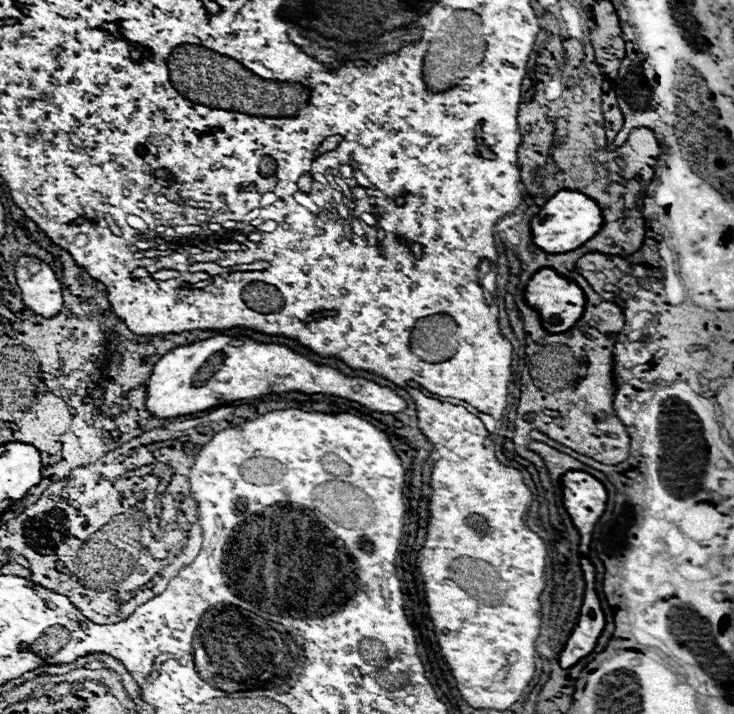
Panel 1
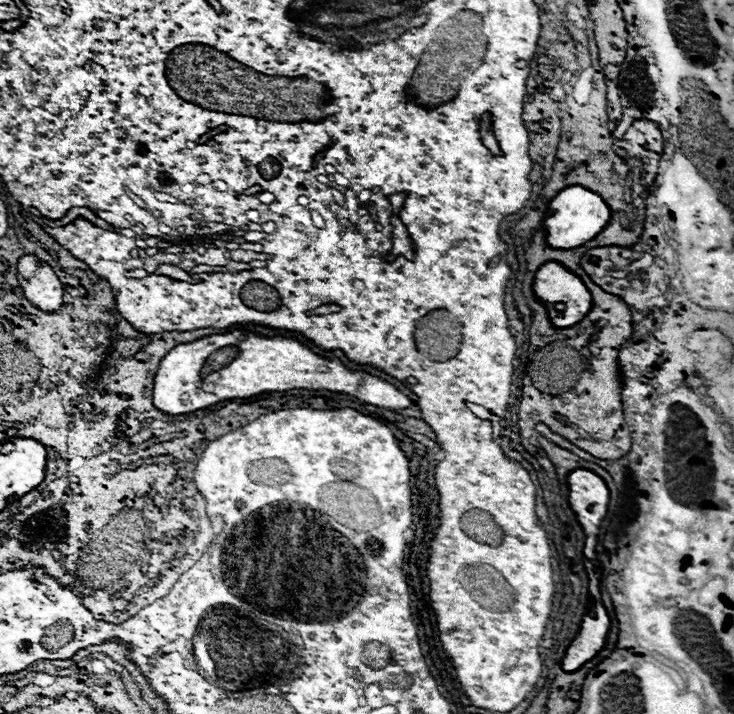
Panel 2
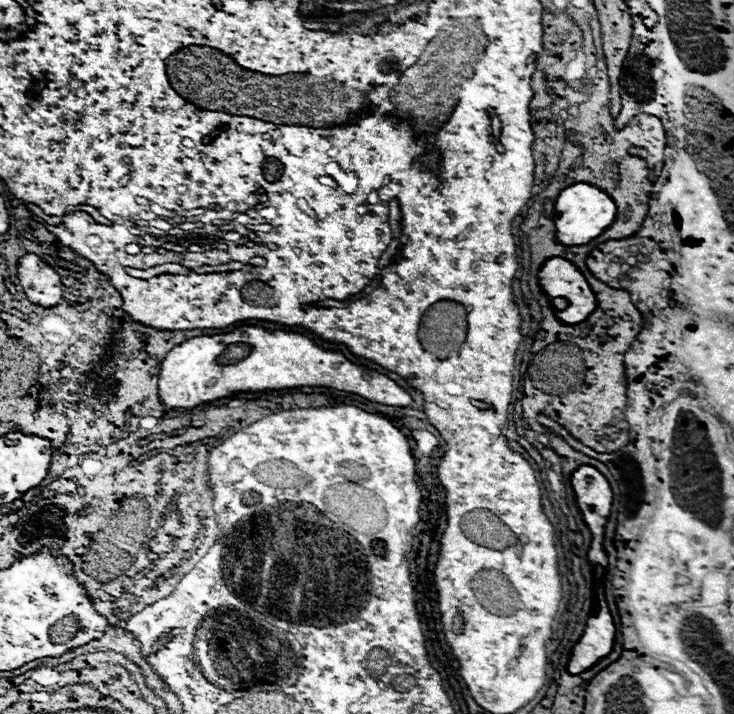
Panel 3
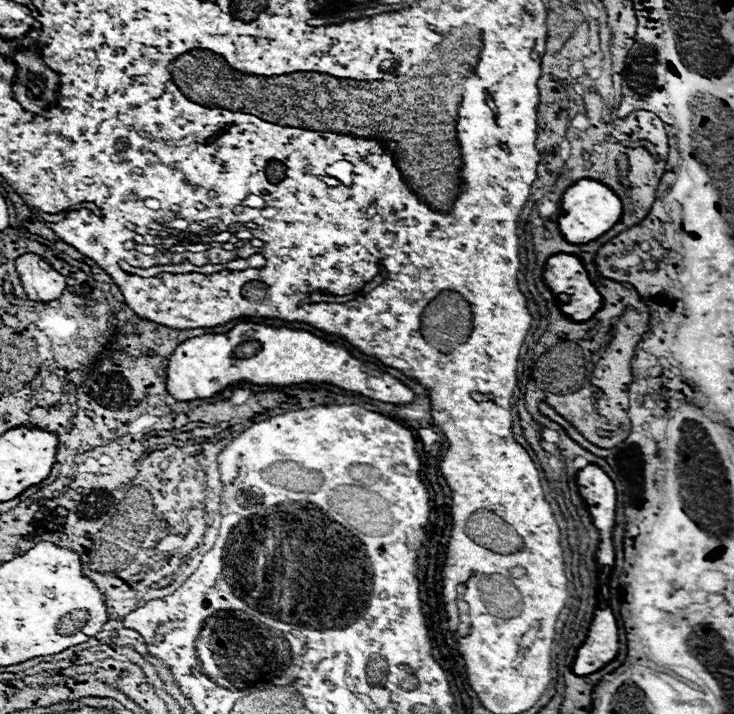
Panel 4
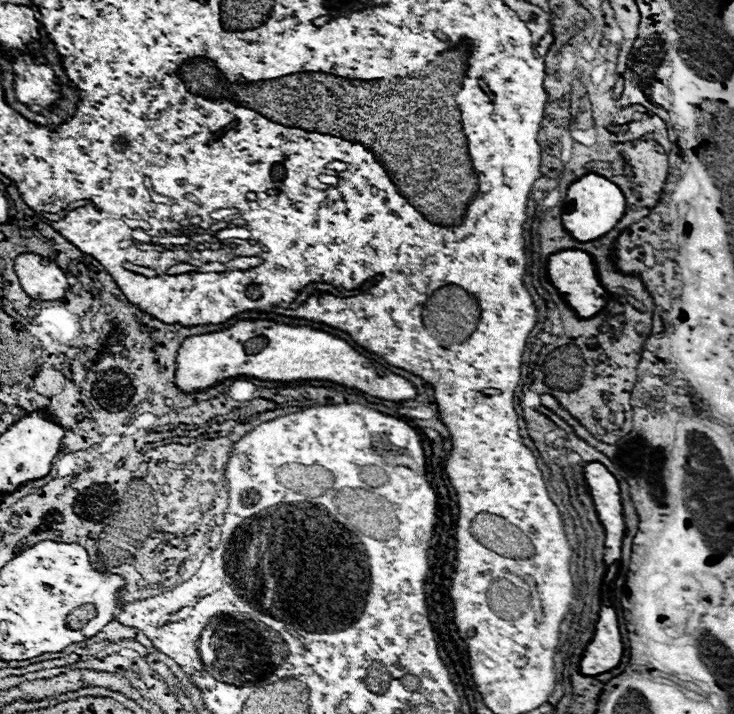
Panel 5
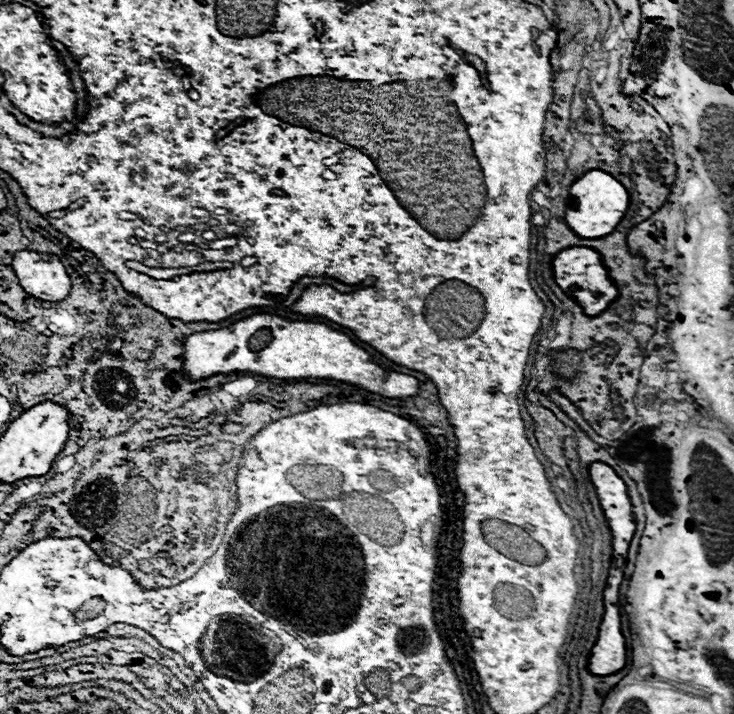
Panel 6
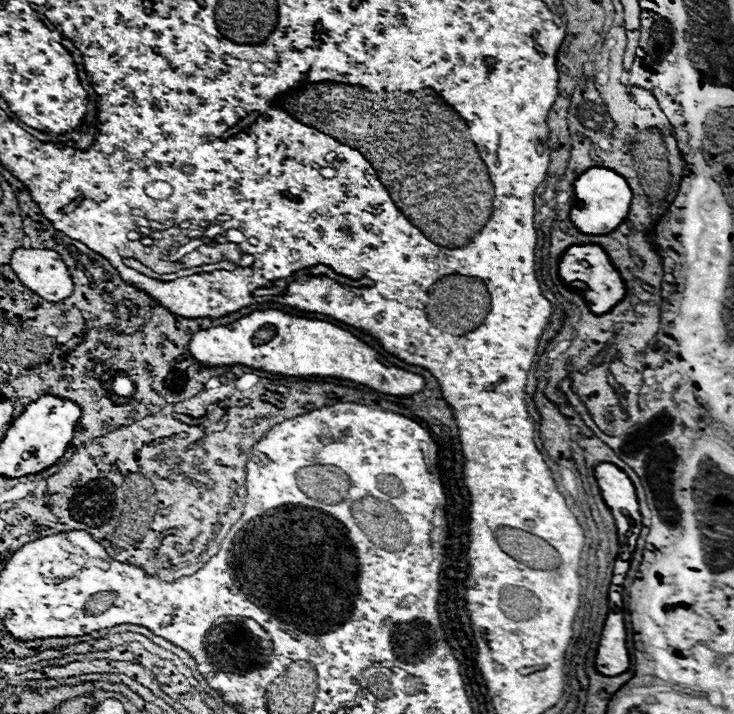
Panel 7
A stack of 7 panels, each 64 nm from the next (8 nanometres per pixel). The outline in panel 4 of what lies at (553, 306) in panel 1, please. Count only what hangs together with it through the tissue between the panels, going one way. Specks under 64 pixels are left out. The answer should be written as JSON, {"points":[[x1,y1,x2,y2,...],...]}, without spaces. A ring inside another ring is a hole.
{"points":[[556,254,544,264,544,284,554,296,566,294,570,300,562,306,562,314,574,322,584,322,602,306,602,296,596,292,590,276,578,256]]}

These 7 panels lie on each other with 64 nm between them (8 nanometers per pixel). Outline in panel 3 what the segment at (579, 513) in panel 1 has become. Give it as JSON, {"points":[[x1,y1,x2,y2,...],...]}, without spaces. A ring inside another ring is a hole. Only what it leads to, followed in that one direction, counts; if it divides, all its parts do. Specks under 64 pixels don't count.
{"points":[[580,466,570,476,574,500,582,512,584,524,592,532,588,560,594,564,606,564,606,552,602,550,604,524,612,510,612,490,608,480,592,466]]}

